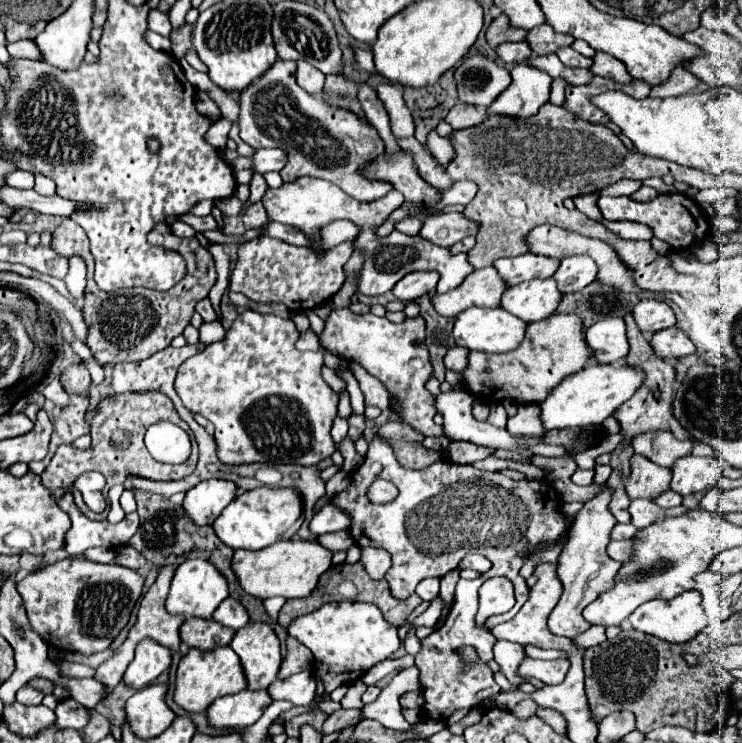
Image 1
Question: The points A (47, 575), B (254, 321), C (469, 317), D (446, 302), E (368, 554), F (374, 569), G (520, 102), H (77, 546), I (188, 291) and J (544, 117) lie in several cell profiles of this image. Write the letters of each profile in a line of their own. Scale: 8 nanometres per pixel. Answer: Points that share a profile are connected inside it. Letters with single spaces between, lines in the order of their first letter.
A
B
C
D
E F
G
H
I
J

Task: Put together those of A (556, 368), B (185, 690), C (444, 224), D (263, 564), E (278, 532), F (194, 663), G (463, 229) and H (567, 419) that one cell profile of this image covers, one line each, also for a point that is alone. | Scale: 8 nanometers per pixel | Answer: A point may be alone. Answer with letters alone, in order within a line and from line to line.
A
B F
C G
D
E
H

